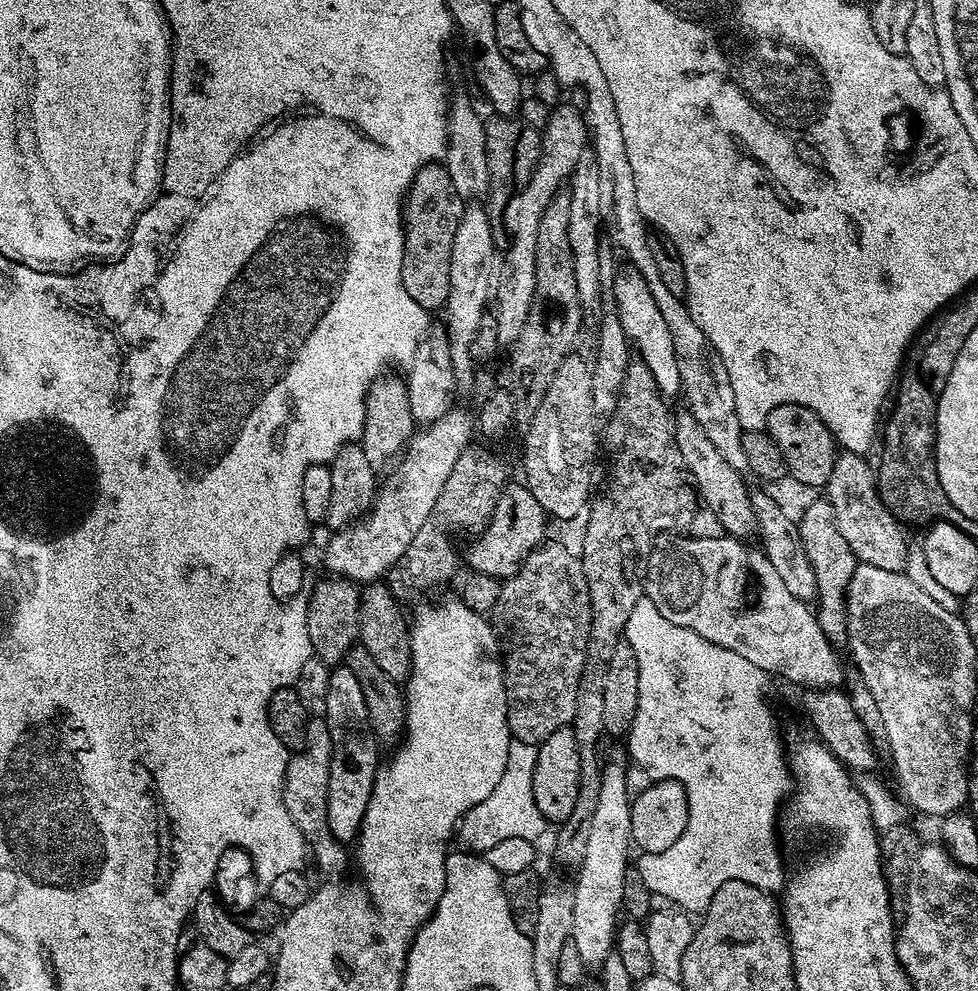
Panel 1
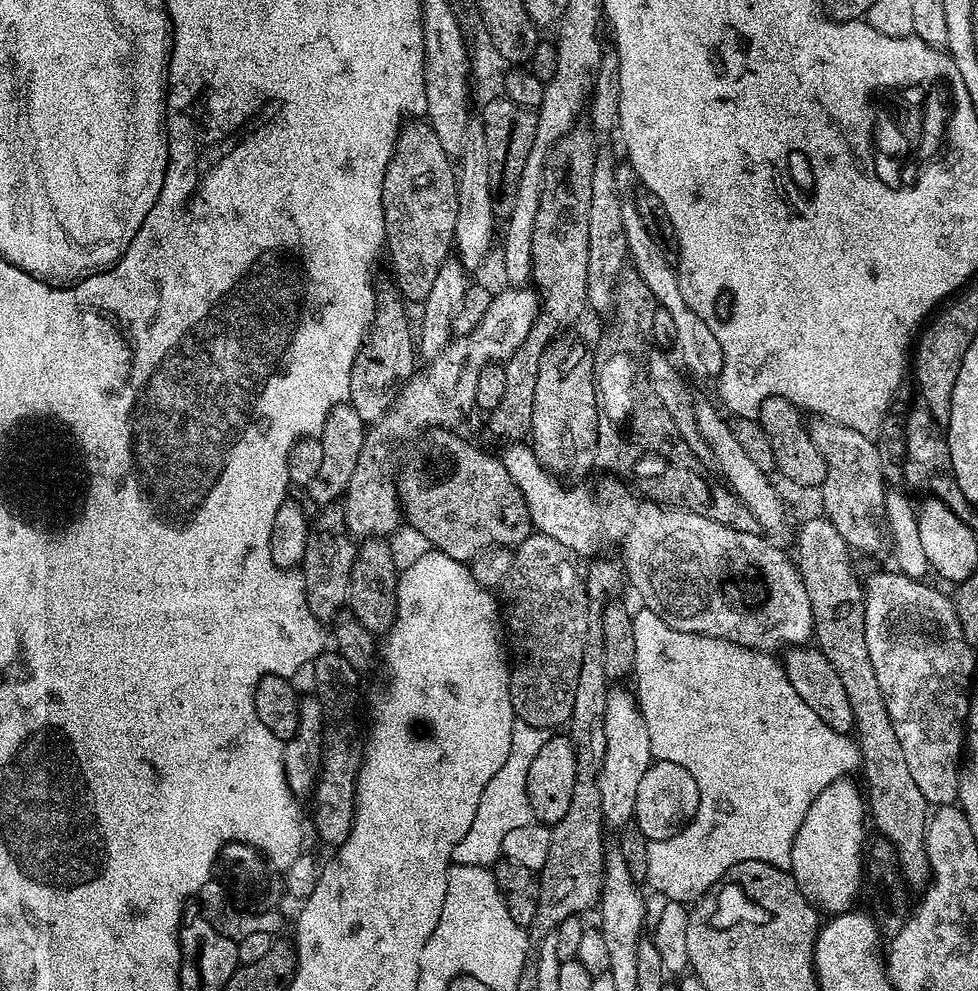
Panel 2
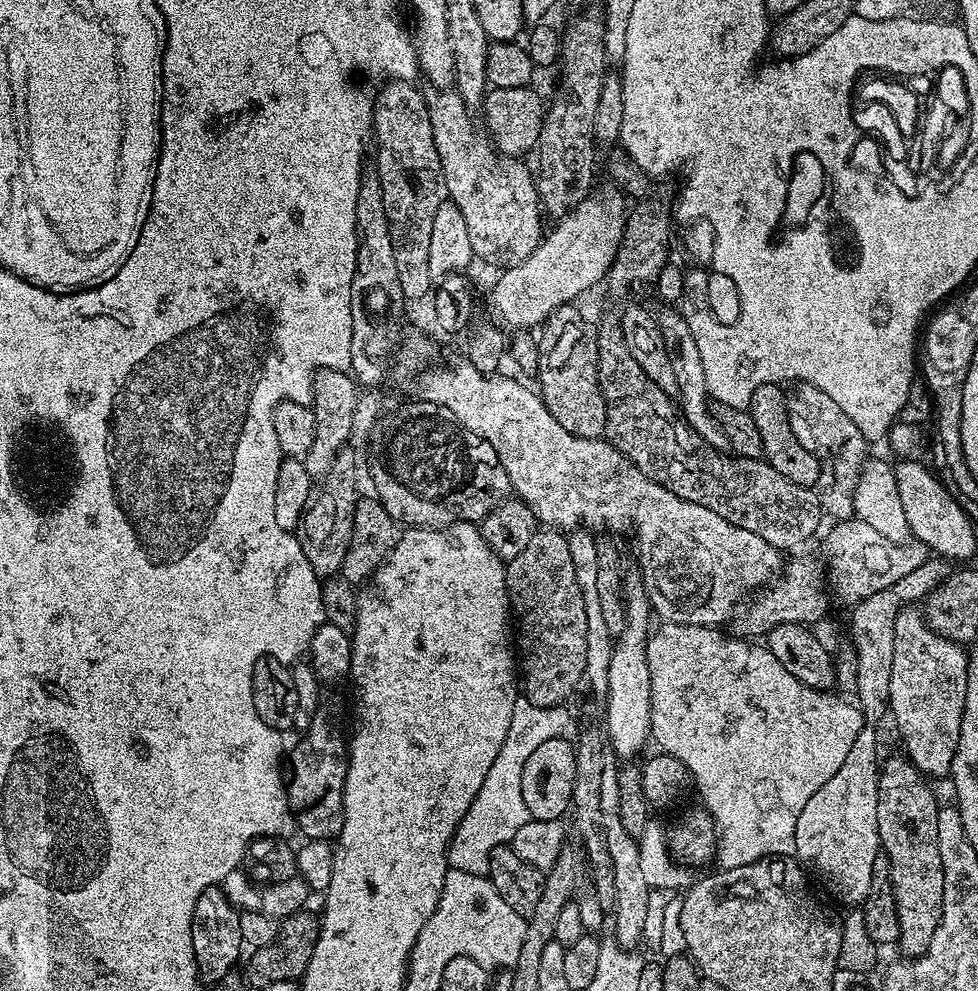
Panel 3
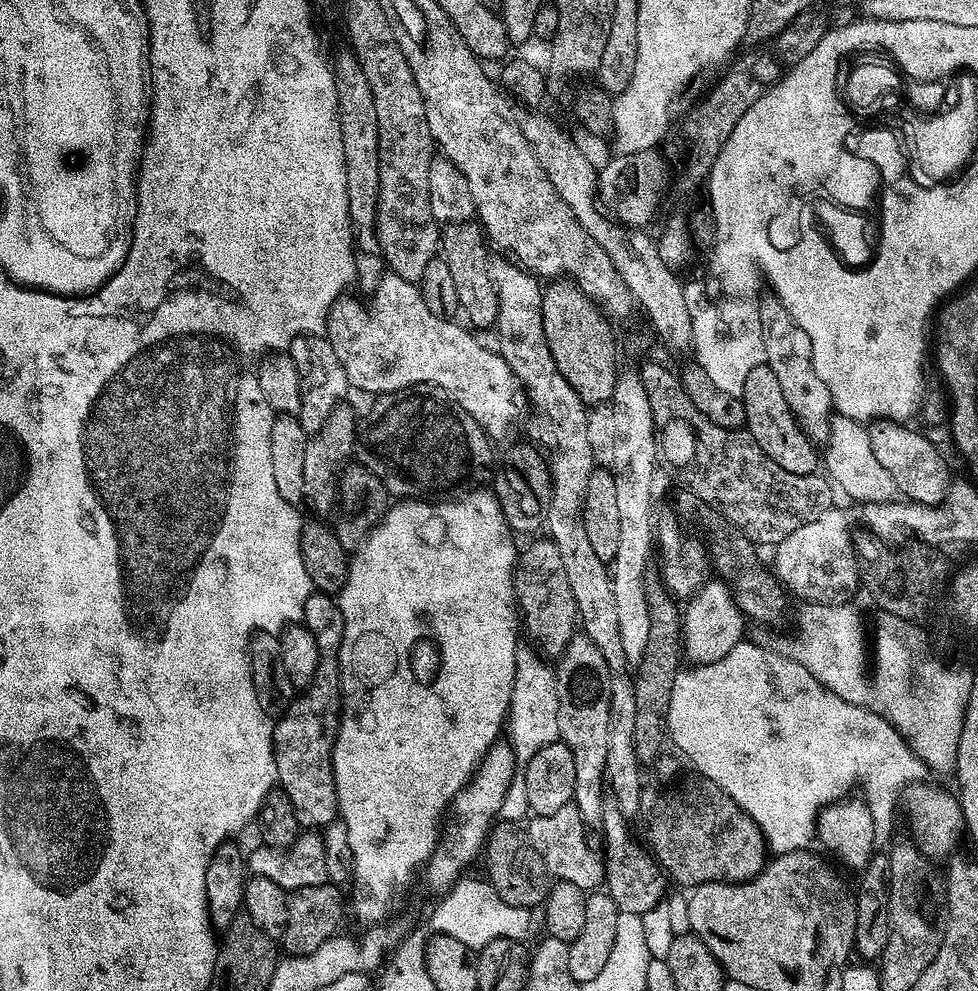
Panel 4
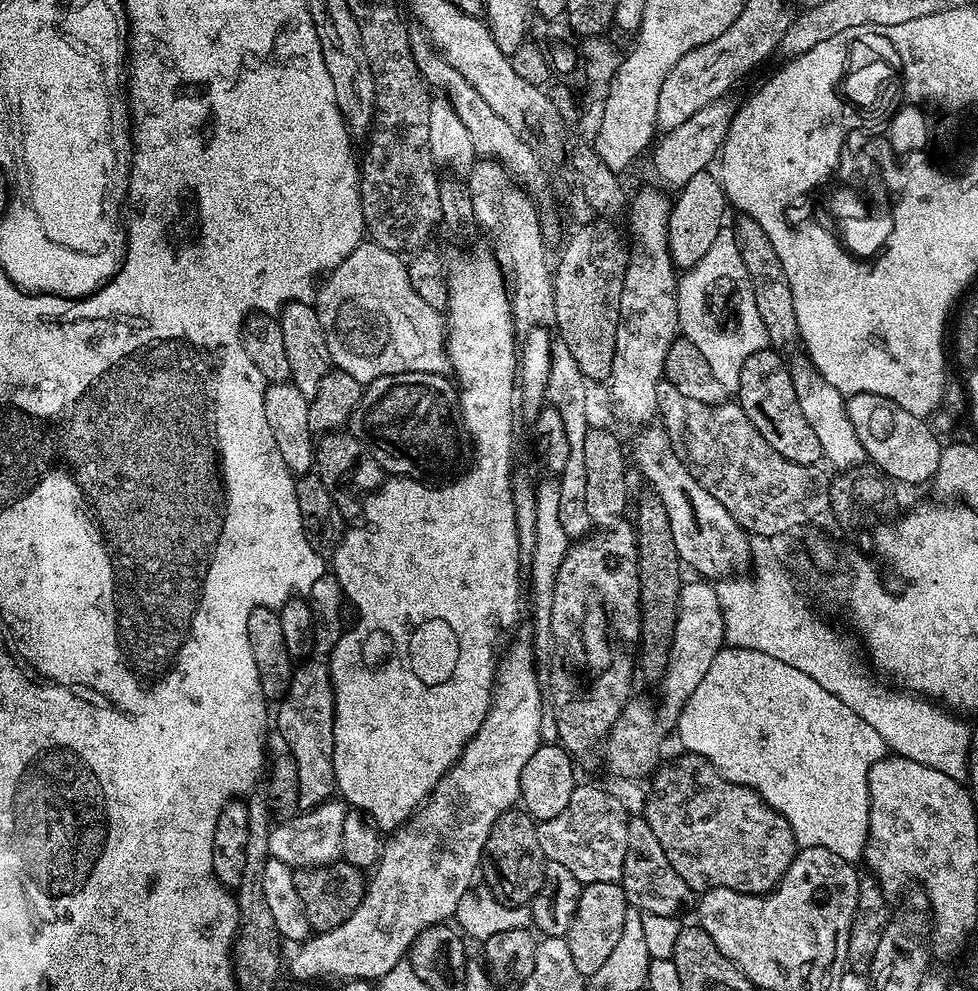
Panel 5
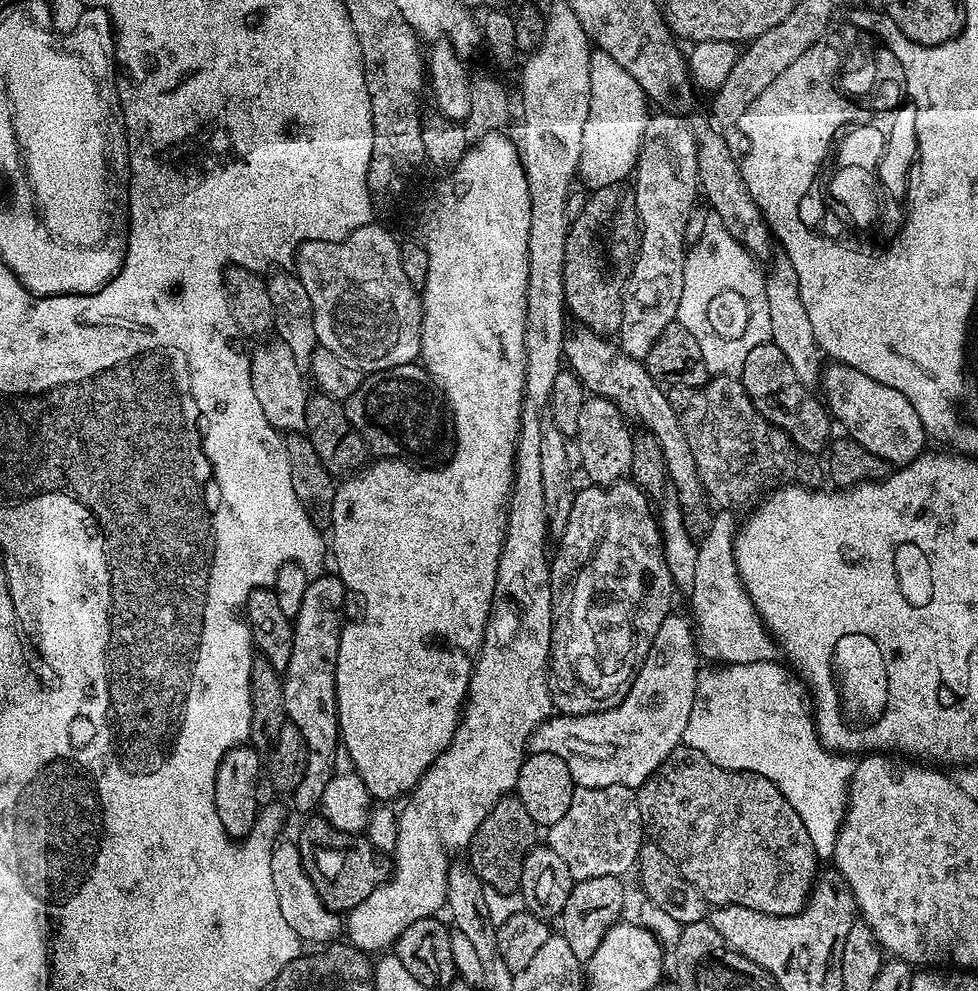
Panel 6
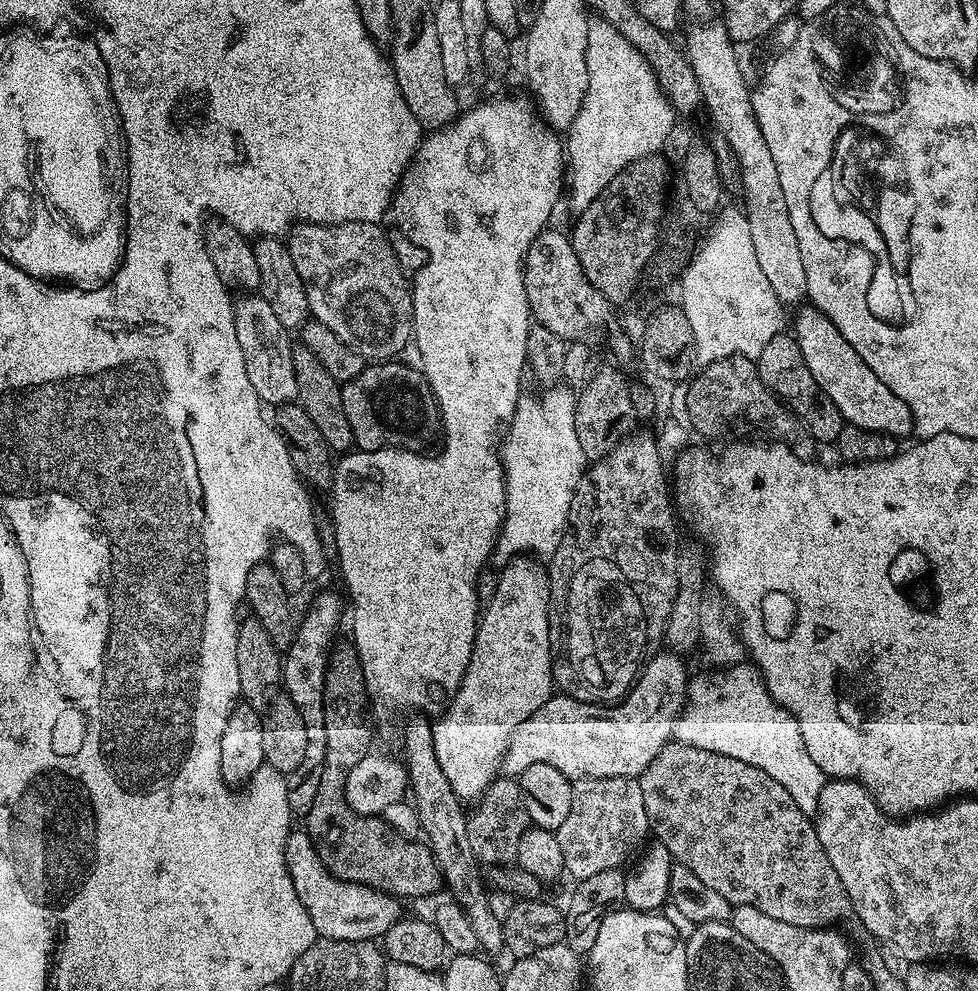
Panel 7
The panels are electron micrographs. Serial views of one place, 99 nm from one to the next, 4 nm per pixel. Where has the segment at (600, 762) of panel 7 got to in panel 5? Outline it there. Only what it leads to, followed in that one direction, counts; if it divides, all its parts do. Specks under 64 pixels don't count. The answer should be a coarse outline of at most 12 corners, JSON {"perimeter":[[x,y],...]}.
{"perimeter":[[715,587],[680,594],[660,712],[637,698],[602,745],[624,780],[657,767],[664,735],[725,644]]}

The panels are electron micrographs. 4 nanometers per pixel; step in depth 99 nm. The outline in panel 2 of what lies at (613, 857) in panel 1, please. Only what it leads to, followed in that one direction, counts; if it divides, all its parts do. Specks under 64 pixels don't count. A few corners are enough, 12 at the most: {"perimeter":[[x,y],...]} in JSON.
{"perimeter":[[609,687],[602,814],[633,819],[654,757],[635,691]]}

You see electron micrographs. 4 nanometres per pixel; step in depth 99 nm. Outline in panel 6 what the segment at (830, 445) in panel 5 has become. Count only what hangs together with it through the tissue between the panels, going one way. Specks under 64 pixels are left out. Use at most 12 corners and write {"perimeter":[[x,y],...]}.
{"perimeter":[[777,259],[766,286],[771,343],[809,388],[824,364],[798,276]]}

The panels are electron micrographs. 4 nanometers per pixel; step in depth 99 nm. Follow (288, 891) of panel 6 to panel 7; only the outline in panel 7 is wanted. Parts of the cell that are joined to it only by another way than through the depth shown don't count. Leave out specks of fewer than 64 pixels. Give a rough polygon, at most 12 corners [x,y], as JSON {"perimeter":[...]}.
{"perimeter":[[307,831],[284,865],[317,937],[379,941],[402,918],[389,892],[332,876]]}

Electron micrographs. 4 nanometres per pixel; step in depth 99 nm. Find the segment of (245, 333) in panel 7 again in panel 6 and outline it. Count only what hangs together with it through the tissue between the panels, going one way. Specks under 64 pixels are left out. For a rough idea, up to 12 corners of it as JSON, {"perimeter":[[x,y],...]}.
{"perimeter":[[289,346],[250,352],[250,382],[281,434],[303,433],[310,388]]}

